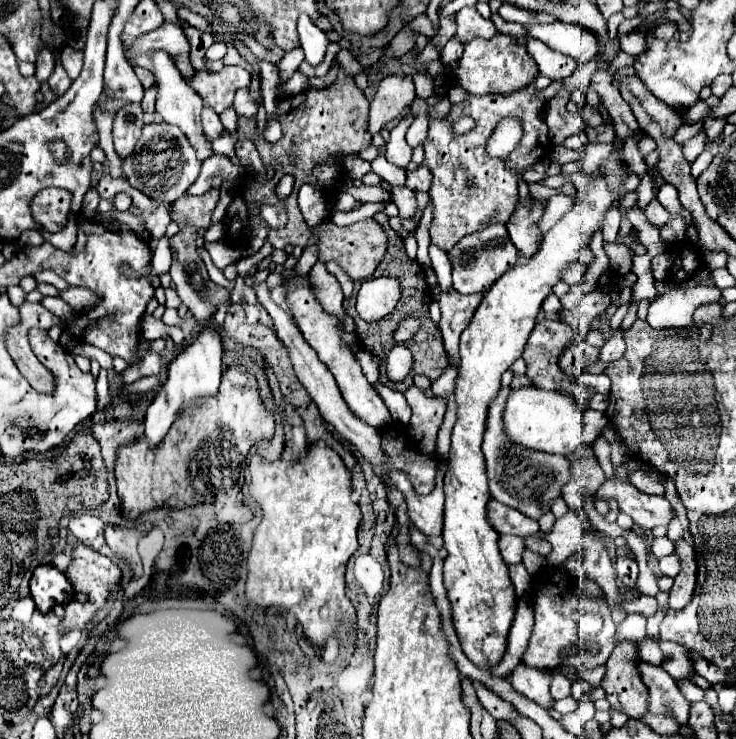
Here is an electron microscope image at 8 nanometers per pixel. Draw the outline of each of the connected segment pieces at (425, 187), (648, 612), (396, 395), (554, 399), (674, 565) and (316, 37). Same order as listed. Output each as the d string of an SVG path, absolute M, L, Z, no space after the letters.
M423 164L415 170L415 172L407 172L407 186L411 190L421 190L421 192L429 192L429 184L431 184L431 176L429 176L429 168L425 168Z
M639 596L637 600L631 600L631 602L623 602L619 604L627 614L633 614L633 612L639 612L643 616L653 616L655 610L657 610L657 598L655 596Z
M375 384L375 390L381 394L381 398L385 400L393 420L399 424L399 426L407 426L409 424L409 418L411 418L411 406L407 404L405 400L405 394L403 392L397 392L397 390L391 390L383 384Z
M531 384L511 392L503 414L503 424L505 424L505 434L515 444L521 444L531 450L569 456L581 446L581 432L585 420L583 420L583 410L579 408L579 404L571 394L533 388Z
M675 554L661 558L659 560L659 570L661 570L661 574L675 578L679 574L679 558Z
M301 14L299 16L299 22L297 22L297 30L299 30L299 42L301 42L301 48L305 52L305 60L313 66L319 66L323 62L323 56L325 56L325 50L327 50L327 36L323 30L319 30L311 20L309 16Z

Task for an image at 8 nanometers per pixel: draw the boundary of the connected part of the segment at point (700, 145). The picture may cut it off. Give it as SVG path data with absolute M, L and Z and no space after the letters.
M701 128L693 138L689 138L689 140L685 140L685 142L679 144L679 146L683 148L683 156L685 156L689 162L695 162L697 156L703 152L707 140L709 140L709 138L707 138L707 134L705 134L705 128Z

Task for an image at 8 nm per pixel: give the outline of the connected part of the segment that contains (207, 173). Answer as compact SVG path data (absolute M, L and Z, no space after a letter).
M213 154L211 158L207 158L201 166L199 178L195 180L195 184L189 188L189 194L201 196L205 194L209 188L219 188L223 182L231 182L235 184L241 176L245 174L243 166L233 164L227 156L219 156Z

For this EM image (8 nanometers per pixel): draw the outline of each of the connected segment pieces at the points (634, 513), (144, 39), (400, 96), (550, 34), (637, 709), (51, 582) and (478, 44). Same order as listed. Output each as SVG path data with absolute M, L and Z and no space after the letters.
M619 480L605 482L597 498L615 498L619 502L619 510L629 514L635 524L639 524L645 530L653 530L657 526L667 526L673 514L673 506L667 498L643 494L633 484L623 484Z
M163 22L163 26L159 26L157 30L141 36L141 50L133 50L133 52L147 52L155 48L161 48L177 58L177 68L183 74L183 78L191 76L193 70L189 62L189 42L183 30L175 22Z
M387 76L371 102L369 132L377 134L387 122L401 116L415 100L415 86L409 76Z
M565 22L533 24L527 26L527 32L529 36L545 42L549 48L575 58L579 64L593 58L599 48L597 36L593 36L593 32L589 32L587 28L575 24L565 24Z
M619 642L605 664L607 672L601 682L611 708L629 718L641 718L647 714L647 688L637 672L637 660L641 660L637 642Z
M51 564L37 566L29 586L31 596L41 612L49 612L55 604L65 604L73 594L73 586L67 576Z
M499 34L491 40L473 38L465 42L465 52L459 60L459 70L457 70L459 84L467 92L477 96L517 92L517 88L525 88L525 84L533 84L537 76L539 76L539 68L535 60L529 56L525 44L517 44L513 36L505 36L505 34Z

